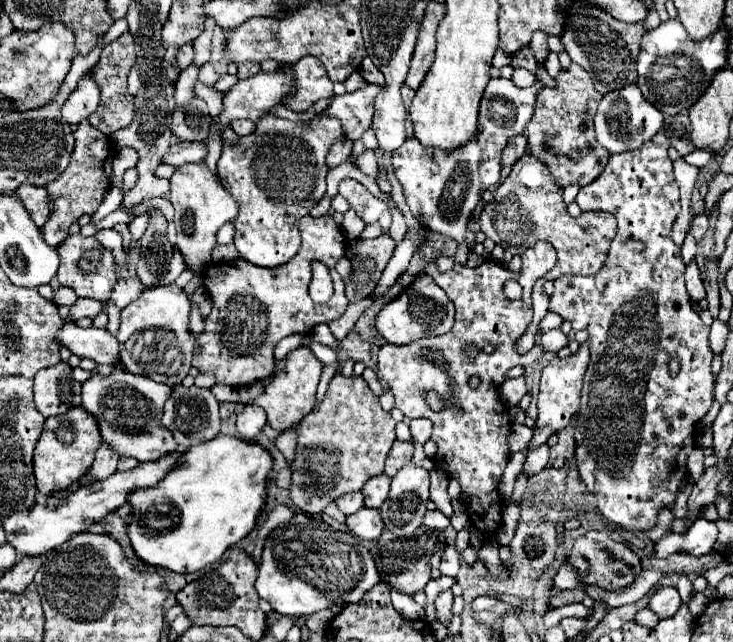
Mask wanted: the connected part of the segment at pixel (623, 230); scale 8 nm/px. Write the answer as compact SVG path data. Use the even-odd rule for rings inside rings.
M659 131L647 145L611 155L603 173L587 187L581 187L577 195L581 211L611 211L619 221L619 233L599 273L555 279L555 291L549 299L549 311L569 321L575 331L585 329L589 333L591 361L585 373L581 409L577 415L575 463L583 483L597 497L601 515L611 525L629 531L651 529L661 509L673 508L679 485L688 474L685 454L687 449L689 453L695 449L695 425L709 411L715 387L709 369L713 359L707 343L709 327L703 325L687 297L681 247L671 241L671 227L681 211L681 203L673 179L673 163L667 155L669 147L669 139ZM673 355L681 361L681 371L675 377L667 373L667 361Z

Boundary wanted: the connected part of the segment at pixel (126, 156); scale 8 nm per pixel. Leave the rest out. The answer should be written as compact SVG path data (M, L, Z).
M123 147L123 149L117 149L115 153L115 159L113 159L113 177L111 177L111 185L115 187L121 187L121 179L123 179L123 173L131 167L135 167L139 161L139 155L135 149L131 147Z

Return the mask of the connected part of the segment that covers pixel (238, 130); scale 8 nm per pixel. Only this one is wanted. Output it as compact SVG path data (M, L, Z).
M234 119L231 121L229 127L239 136L247 136L250 135L254 129L255 124L253 121L249 119Z

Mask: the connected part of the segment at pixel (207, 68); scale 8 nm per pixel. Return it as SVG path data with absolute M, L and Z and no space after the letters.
M210 63L203 65L199 70L199 80L206 85L214 85L218 76Z

